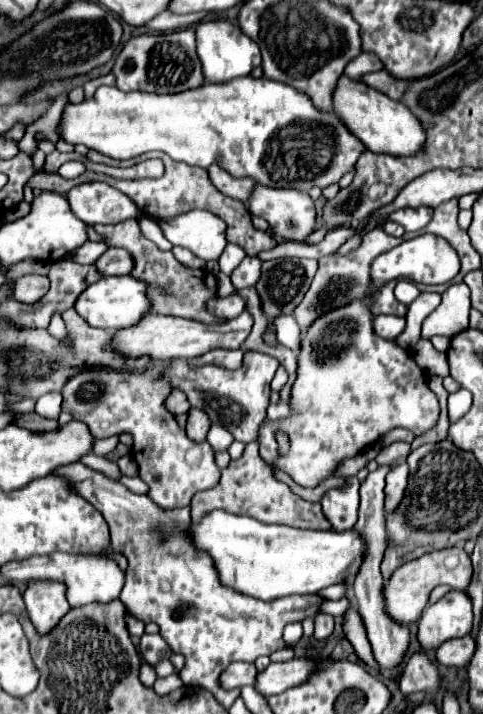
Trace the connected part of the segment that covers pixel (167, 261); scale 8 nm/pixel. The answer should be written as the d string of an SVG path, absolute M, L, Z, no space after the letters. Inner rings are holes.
M125 220L121 224L113 226L95 226L97 234L107 246L121 246L125 248L131 258L133 258L133 270L131 276L147 284L147 298L151 302L151 310L157 314L167 314L167 316L181 316L181 318L191 318L203 324L223 324L227 322L225 318L217 318L207 310L207 302L215 300L217 294L217 276L207 272L207 270L193 270L183 266L173 252L161 252L151 240L147 240L141 230L137 220Z

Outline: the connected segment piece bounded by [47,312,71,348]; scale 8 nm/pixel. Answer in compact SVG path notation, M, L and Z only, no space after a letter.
M56 312L52 316L51 322L47 327L47 331L53 337L63 342L63 344L65 344L67 348L71 348L71 338L69 338L64 321L60 316L61 316L61 313L58 313L58 312Z

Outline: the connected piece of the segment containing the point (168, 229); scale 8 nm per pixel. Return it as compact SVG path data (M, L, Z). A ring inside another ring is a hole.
M193 210L173 220L159 220L157 224L163 228L163 234L173 246L187 248L205 262L219 260L227 246L227 224L205 210Z

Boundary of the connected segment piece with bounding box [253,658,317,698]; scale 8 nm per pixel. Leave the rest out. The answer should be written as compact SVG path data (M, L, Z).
M293 658L289 662L269 664L263 672L257 672L253 688L265 698L281 694L293 684L303 684L315 666L313 658Z

